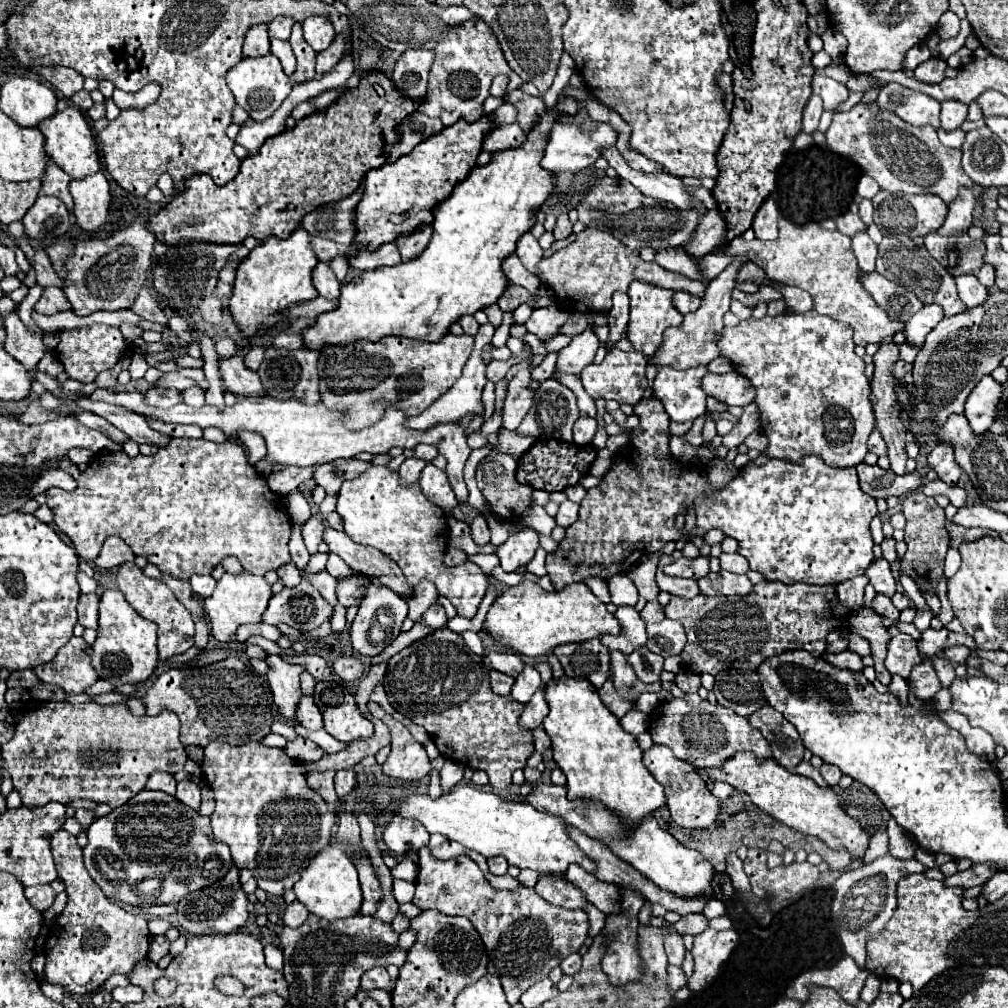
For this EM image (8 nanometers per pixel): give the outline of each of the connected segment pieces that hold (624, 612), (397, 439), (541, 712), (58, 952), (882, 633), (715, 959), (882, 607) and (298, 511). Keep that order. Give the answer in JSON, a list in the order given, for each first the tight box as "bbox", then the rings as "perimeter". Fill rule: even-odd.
[{"bbox":[600,607,646,655],"perimeter":[[[618,607],[614,617],[618,619],[622,629],[618,635],[602,635],[600,641],[604,647],[630,655],[630,651],[634,651],[636,647],[646,645],[646,623],[640,619],[634,607]]]},{"bbox":[88,389,478,503],"perimeter":[[[96,389],[88,399],[114,403],[118,407],[134,411],[134,413],[146,417],[146,419],[152,419],[152,421],[192,423],[192,425],[198,425],[202,429],[218,427],[228,439],[238,439],[240,431],[258,433],[258,435],[264,437],[266,447],[268,447],[266,457],[256,463],[256,471],[262,477],[268,477],[270,471],[272,471],[272,465],[276,465],[276,463],[298,465],[298,467],[316,467],[318,463],[328,463],[328,461],[334,461],[334,459],[350,459],[350,457],[356,457],[358,453],[380,455],[380,453],[386,453],[392,447],[414,449],[418,443],[430,443],[448,461],[446,473],[448,473],[450,485],[456,493],[456,499],[460,503],[466,503],[466,499],[468,499],[466,483],[464,483],[464,477],[462,477],[464,463],[472,453],[472,449],[466,443],[466,439],[468,439],[466,427],[470,425],[470,421],[478,413],[466,413],[462,419],[458,419],[454,423],[438,423],[438,425],[430,427],[428,431],[416,431],[416,429],[406,427],[408,415],[402,409],[398,409],[394,403],[386,403],[384,415],[378,423],[374,423],[372,427],[360,429],[360,431],[350,431],[344,423],[346,411],[344,409],[330,409],[322,401],[318,401],[316,405],[310,405],[302,399],[276,399],[276,397],[270,397],[270,395],[262,395],[262,397],[240,395],[234,405],[230,405],[230,407],[224,405],[224,409],[218,409],[214,405],[204,405],[204,407],[196,409],[196,407],[190,407],[186,403],[178,403],[172,409],[158,409],[158,407],[148,405],[140,391],[108,391],[108,389]]]},{"bbox":[522,683,548,729],"perimeter":[[[542,683],[540,685],[540,689],[536,691],[536,695],[526,703],[526,707],[524,707],[524,713],[522,713],[522,725],[526,727],[526,729],[536,729],[536,727],[540,727],[542,725],[542,721],[544,721],[544,717],[548,715],[548,703],[546,703],[546,699],[544,699],[544,691],[546,691],[546,685]]]},{"bbox":[44,829,150,995],"perimeter":[[[60,829],[52,837],[52,853],[58,879],[66,885],[64,891],[68,893],[68,903],[56,917],[52,933],[44,947],[44,977],[56,985],[66,987],[74,995],[94,993],[112,973],[130,973],[136,963],[146,959],[150,947],[148,919],[144,915],[122,909],[98,889],[84,867],[82,847],[76,843],[74,835]]]},{"bbox":[848,609,890,685],"perimeter":[[[858,609],[850,615],[848,627],[854,635],[864,637],[870,643],[872,649],[872,659],[874,659],[874,669],[876,669],[876,679],[884,685],[890,683],[890,673],[884,667],[884,657],[886,657],[886,643],[890,639],[886,627],[878,619],[878,615],[872,609]]]},{"bbox":[688,929,738,991],"perimeter":[[[706,929],[704,933],[694,937],[694,975],[688,979],[688,987],[692,991],[700,991],[714,981],[722,963],[730,957],[738,943],[738,933],[734,929],[716,931]]]},{"bbox":[872,595,900,621],"perimeter":[[[876,595],[874,601],[872,601],[872,609],[878,613],[878,615],[884,615],[884,617],[890,617],[892,621],[898,621],[900,619],[900,611],[892,605],[890,597],[884,597],[884,595]]]},{"bbox":[288,491,310,523],"perimeter":[[[292,491],[290,497],[288,497],[288,511],[292,515],[296,515],[296,519],[300,523],[306,523],[310,519],[310,505],[308,501],[302,497],[300,491]]]}]

